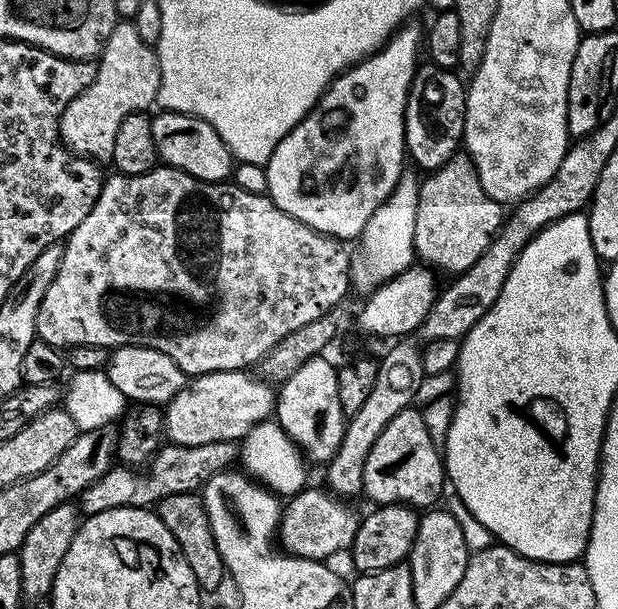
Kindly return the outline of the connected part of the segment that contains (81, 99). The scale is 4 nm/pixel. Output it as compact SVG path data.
M119 21L115 29L111 29L111 37L107 37L107 45L101 50L96 65L95 81L63 109L59 129L61 142L74 155L109 161L115 153L115 133L119 133L123 117L148 112L148 107L157 103L161 74L154 44L143 41L131 21Z

